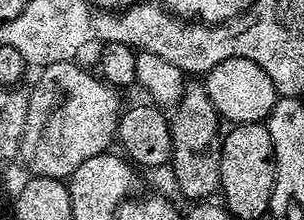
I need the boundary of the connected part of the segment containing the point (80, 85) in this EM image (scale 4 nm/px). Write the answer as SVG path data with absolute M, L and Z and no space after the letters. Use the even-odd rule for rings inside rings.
M71 60L55 62L40 69L37 85L28 93L29 109L25 119L25 134L19 145L29 155L29 168L33 176L46 176L65 180L87 158L110 151L117 135L117 122L121 118L123 103L118 89L104 80L84 72ZM45 92L49 97L45 100ZM45 104L49 112L45 112Z

